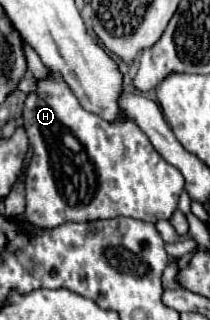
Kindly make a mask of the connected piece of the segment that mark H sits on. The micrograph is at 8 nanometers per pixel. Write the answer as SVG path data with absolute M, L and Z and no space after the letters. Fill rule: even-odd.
M47 71L47 77L35 79L35 85L35 93L25 99L23 107L23 127L33 145L33 157L25 179L25 215L35 231L55 229L63 223L87 223L113 217L133 217L145 223L157 223L173 215L179 203L179 193L183 191L183 175L153 149L151 141L135 121L105 121L87 111L57 71ZM65 135L73 135L81 145L65 145Z

